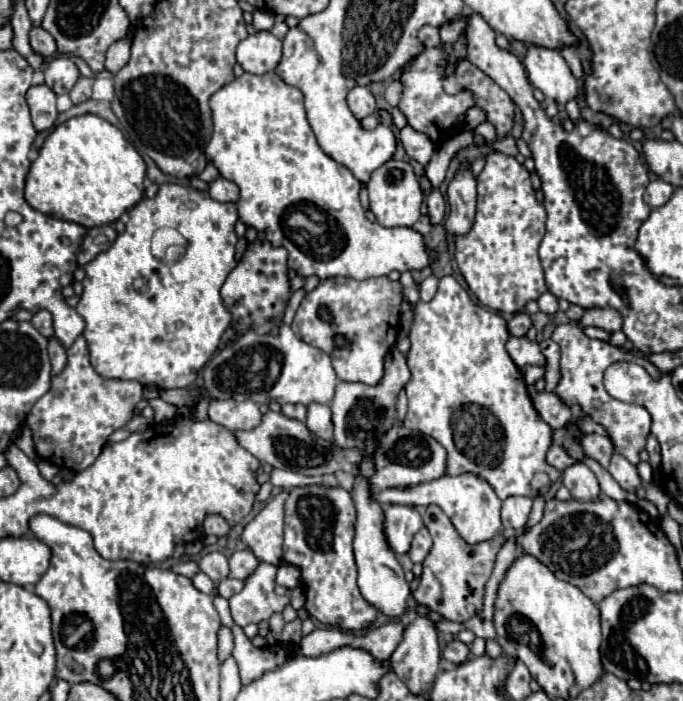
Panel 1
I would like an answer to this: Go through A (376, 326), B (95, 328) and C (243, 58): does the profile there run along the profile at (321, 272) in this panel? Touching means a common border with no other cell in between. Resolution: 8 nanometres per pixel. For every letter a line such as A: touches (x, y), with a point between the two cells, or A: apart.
A: touches (354, 278)
B: touches (237, 209)
C: touches (259, 74)

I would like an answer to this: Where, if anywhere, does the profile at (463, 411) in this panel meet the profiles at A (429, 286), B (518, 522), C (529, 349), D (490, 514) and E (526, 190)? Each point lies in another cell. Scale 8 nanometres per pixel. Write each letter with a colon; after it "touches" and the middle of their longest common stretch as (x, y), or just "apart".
A: touches (433, 295)
B: touches (517, 495)
C: touches (509, 353)
D: touches (481, 478)
E: touches (481, 303)

